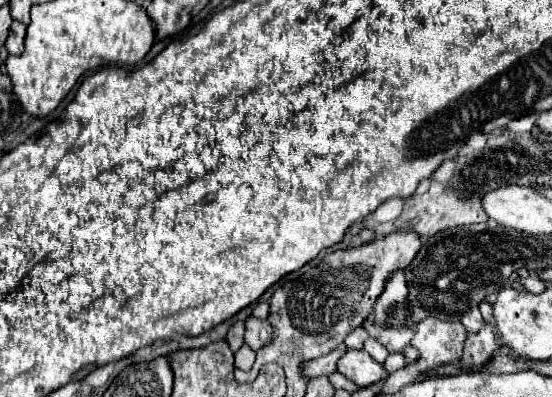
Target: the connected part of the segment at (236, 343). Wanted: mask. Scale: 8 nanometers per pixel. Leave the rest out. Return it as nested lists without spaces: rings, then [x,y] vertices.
[[[235,322],[233,328],[227,332],[227,344],[233,352],[237,352],[243,346],[243,322]]]

